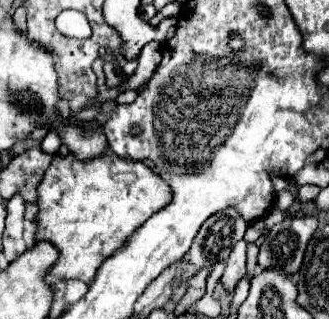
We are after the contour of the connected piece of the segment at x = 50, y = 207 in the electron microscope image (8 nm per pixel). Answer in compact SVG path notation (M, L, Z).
M112 150L88 162L76 160L72 154L66 158L56 154L38 186L40 212L36 216L36 242L48 240L60 252L50 274L64 280L78 278L90 284L100 264L120 250L124 242L152 214L168 206L170 200L170 186L142 162L118 158Z

